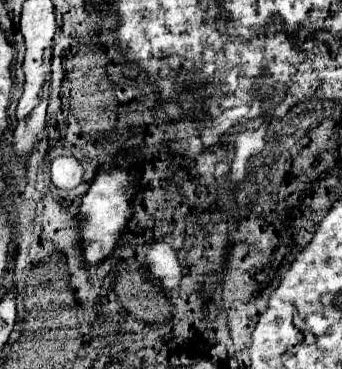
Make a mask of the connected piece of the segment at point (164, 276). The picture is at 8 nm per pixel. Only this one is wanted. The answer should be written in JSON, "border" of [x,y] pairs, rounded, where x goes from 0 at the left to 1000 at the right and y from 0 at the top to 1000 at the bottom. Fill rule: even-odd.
{"border":[[[453,656],[436,667],[436,683],[424,688],[424,715],[436,737],[471,764],[482,786],[500,786],[523,775],[529,764],[529,721],[518,710],[512,683],[482,656]]]}

